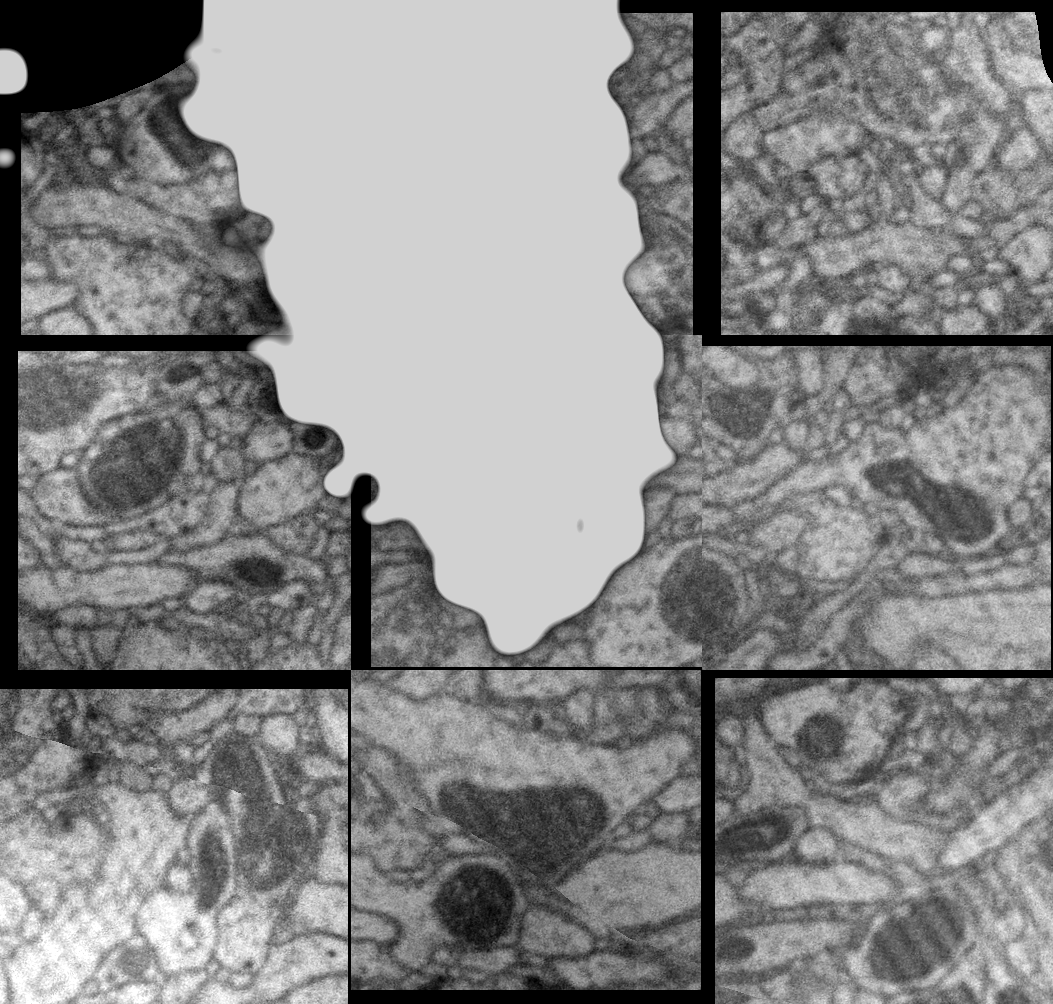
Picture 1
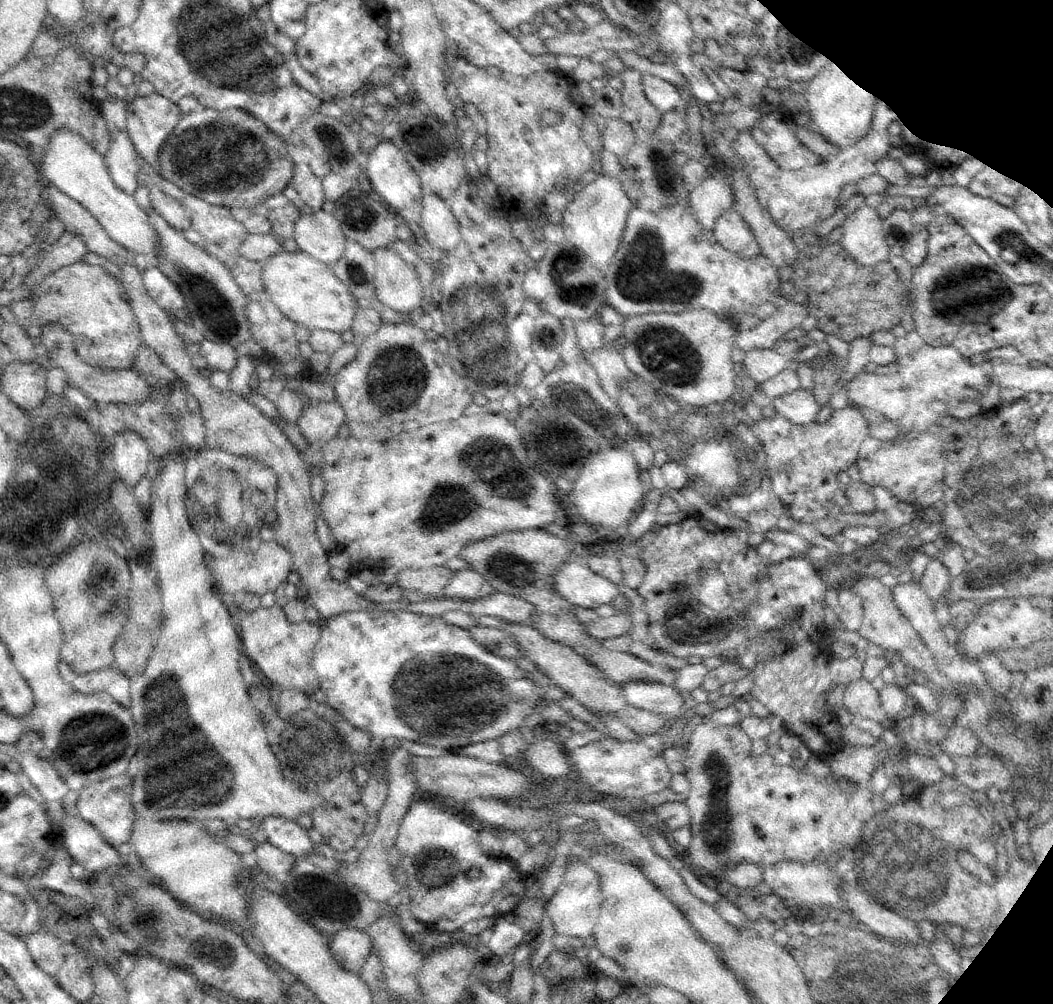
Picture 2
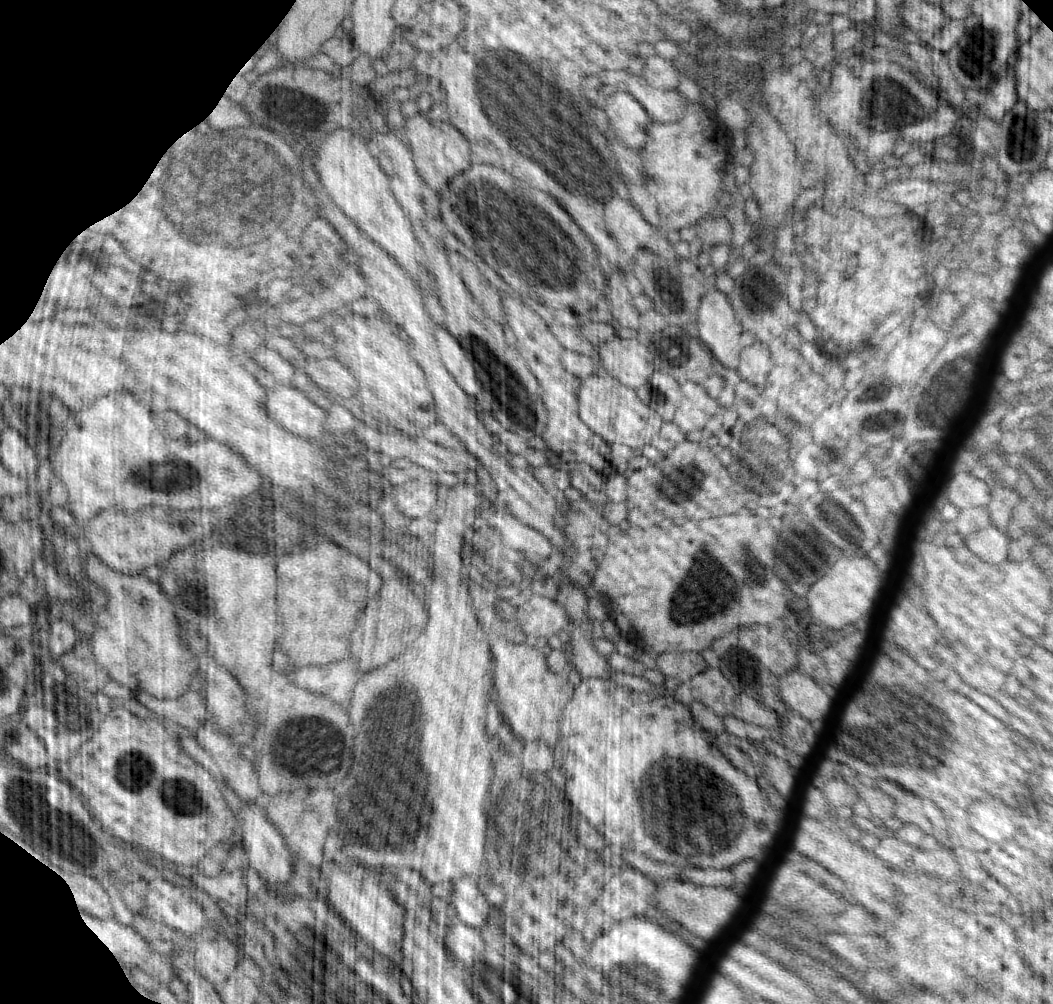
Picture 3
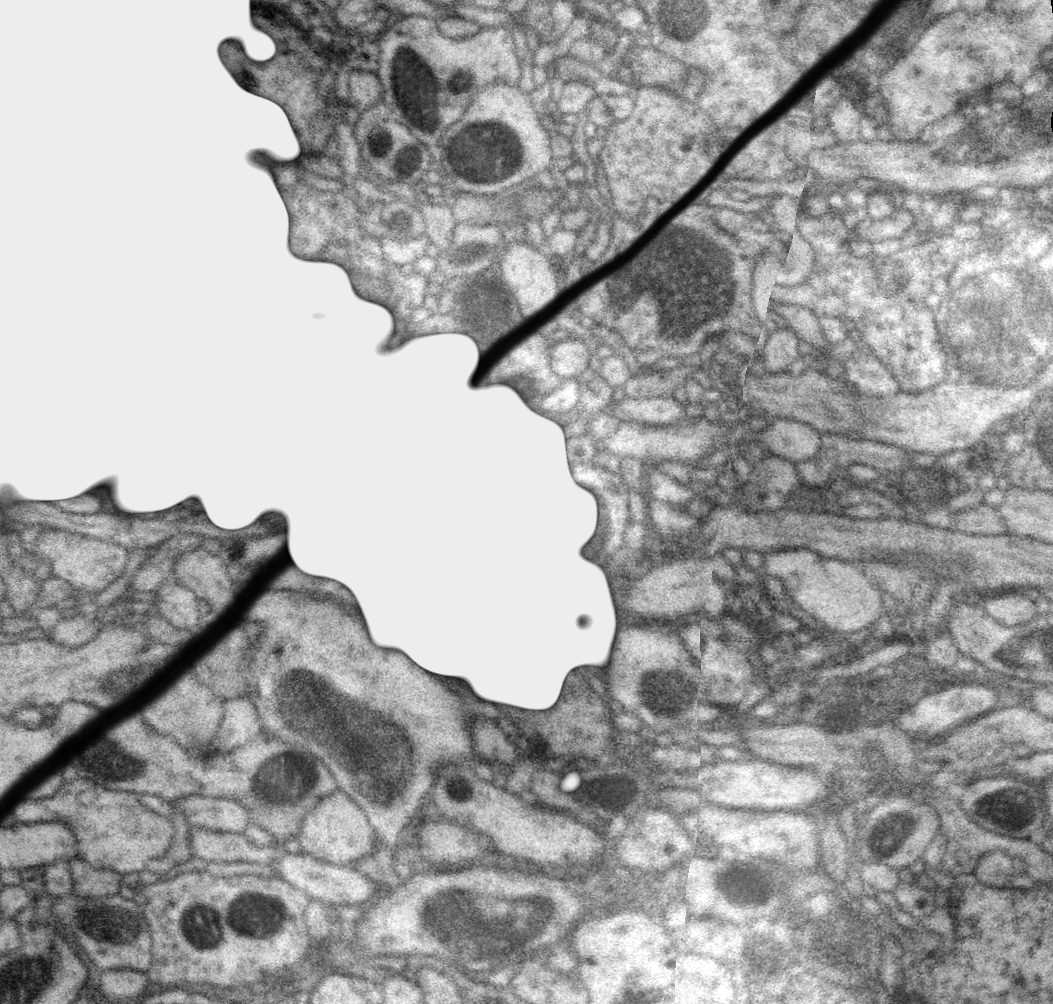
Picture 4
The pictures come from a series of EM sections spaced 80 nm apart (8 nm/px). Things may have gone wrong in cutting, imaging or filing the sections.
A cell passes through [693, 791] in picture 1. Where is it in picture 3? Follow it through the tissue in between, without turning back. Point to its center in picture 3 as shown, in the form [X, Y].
[472, 910]

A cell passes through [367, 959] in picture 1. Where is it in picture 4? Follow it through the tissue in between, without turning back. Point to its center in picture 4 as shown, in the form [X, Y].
[112, 830]

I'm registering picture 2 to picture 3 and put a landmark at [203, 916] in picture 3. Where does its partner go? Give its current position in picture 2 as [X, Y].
[25, 905]

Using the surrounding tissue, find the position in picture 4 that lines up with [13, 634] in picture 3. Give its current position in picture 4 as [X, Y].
[34, 918]

